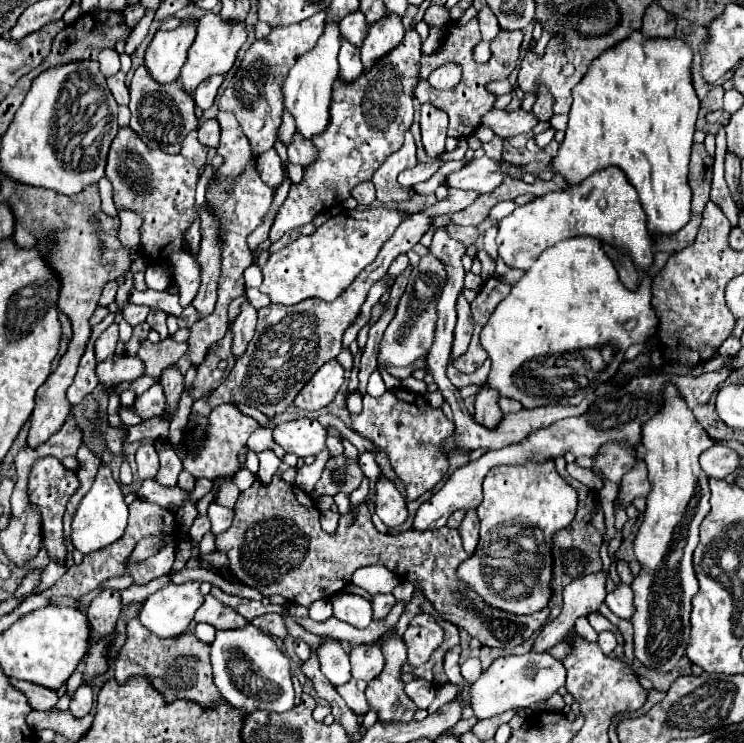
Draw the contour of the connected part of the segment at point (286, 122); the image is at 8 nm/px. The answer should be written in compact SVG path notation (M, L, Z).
M283 116L283 124L281 124L281 128L279 128L279 140L287 146L287 144L291 144L293 134L295 134L295 128L293 128L293 118Z

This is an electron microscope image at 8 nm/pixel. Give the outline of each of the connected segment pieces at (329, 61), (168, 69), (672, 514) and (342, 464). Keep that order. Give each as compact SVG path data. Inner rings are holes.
M327 24L323 36L317 42L317 46L313 50L309 50L307 54L303 54L295 62L295 66L289 70L289 74L283 82L281 92L283 92L285 110L295 118L297 132L305 140L313 140L315 136L319 136L321 132L327 130L329 104L331 104L331 86L339 76L339 62L337 62L339 46L341 46L339 26L337 24Z
M177 26L171 32L157 32L147 46L145 66L151 78L159 84L177 80L177 72L187 60L187 50L195 40L195 28Z
M669 388L665 408L643 428L643 460L649 468L651 492L633 542L637 562L641 564L631 584L635 606L631 616L633 652L645 668L655 672L671 672L689 644L691 598L699 592L693 572L693 550L699 544L699 524L709 514L707 474L699 466L699 456L711 446L713 440L709 440L693 412Z
M345 454L329 458L325 468L323 468L323 476L319 478L317 486L321 496L335 496L339 492L343 494L351 494L353 490L359 488L363 480L363 472L357 464L351 464L349 458Z

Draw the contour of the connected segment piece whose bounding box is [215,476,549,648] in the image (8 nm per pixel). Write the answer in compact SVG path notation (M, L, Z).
M275 476L269 486L261 486L259 482L253 482L251 488L247 488L245 492L239 494L239 500L233 510L235 510L233 524L227 532L217 536L215 546L217 546L217 550L227 554L231 574L235 578L239 578L239 582L259 590L263 596L279 594L293 604L309 606L315 600L335 596L339 590L343 590L351 582L351 576L357 568L363 568L369 564L381 564L389 572L399 574L405 582L411 582L417 592L423 592L423 596L433 604L433 608L439 612L439 616L443 620L455 624L457 628L467 630L467 634L477 638L483 646L513 648L513 646L529 640L545 624L545 620L549 616L549 608L543 608L531 616L517 616L517 614L509 614L509 612L503 612L499 608L485 604L481 600L481 596L477 596L477 592L471 590L467 584L463 584L455 574L457 566L463 560L467 560L469 556L461 546L459 532L451 530L447 526L433 530L433 532L407 530L407 532L399 532L399 534L381 534L381 532L377 532L377 528L373 526L373 522L369 518L371 514L369 514L367 504L361 504L357 508L357 520L351 522L351 512L347 516L341 516L337 532L333 536L329 536L329 534L323 534L323 530L319 526L321 512L317 510L311 496L307 498L307 494L299 486L287 484L279 476Z

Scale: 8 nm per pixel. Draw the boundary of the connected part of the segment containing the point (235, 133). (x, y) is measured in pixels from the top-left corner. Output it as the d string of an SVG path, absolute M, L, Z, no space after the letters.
M219 112L217 122L221 126L221 144L217 146L217 154L223 156L223 164L217 174L235 178L245 170L245 164L249 164L251 160L249 142L245 140L241 126L237 124L233 114Z

